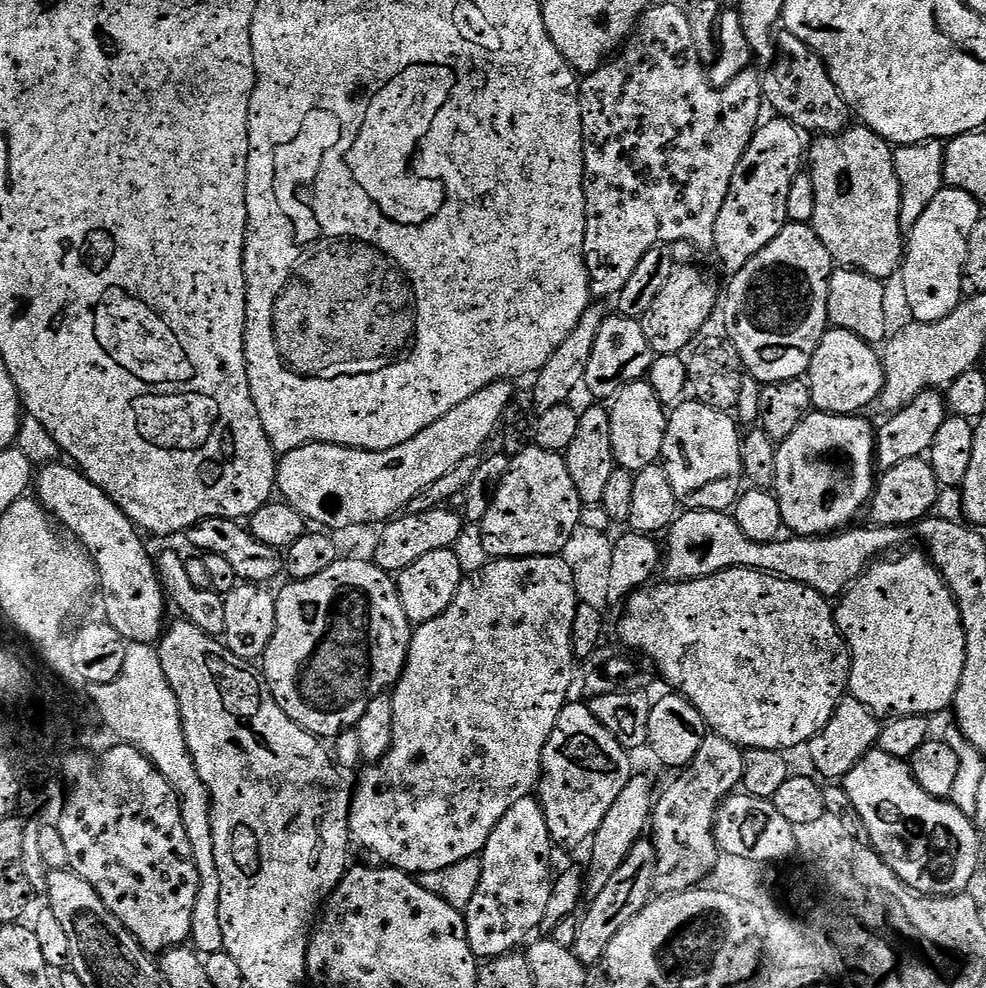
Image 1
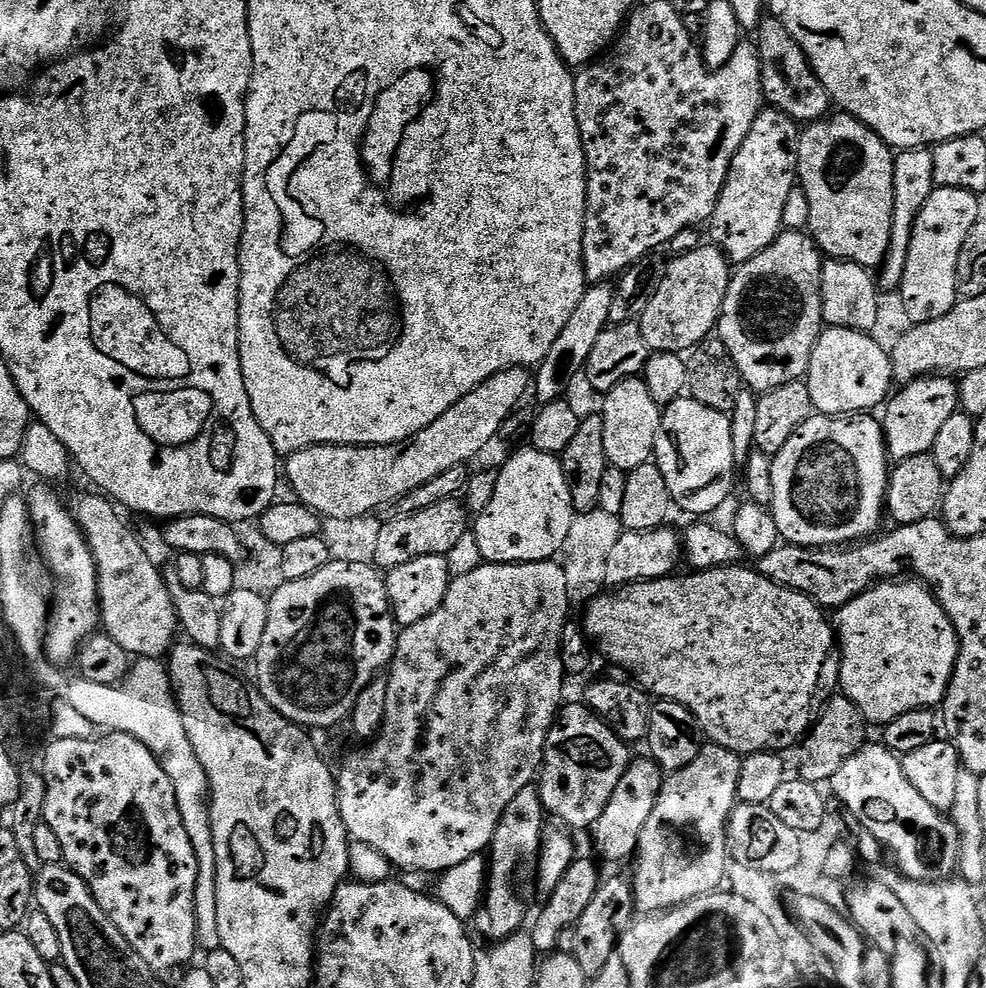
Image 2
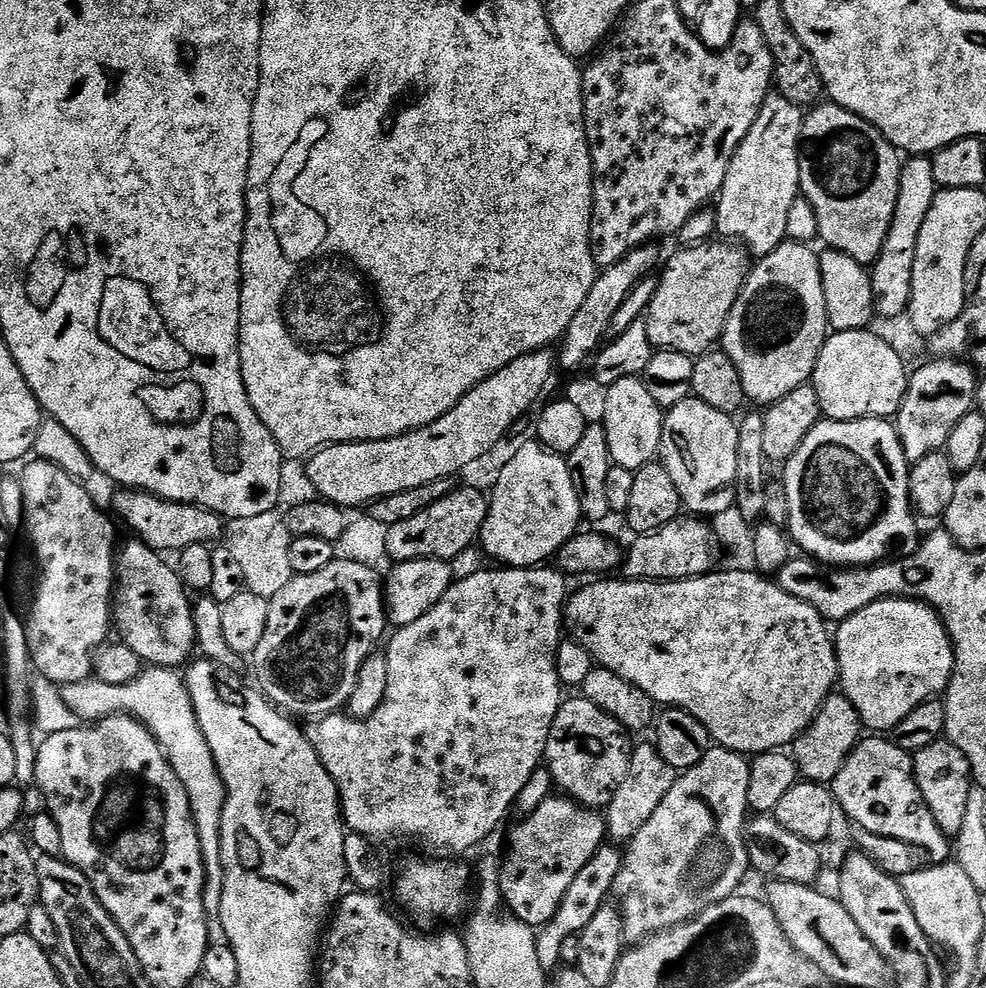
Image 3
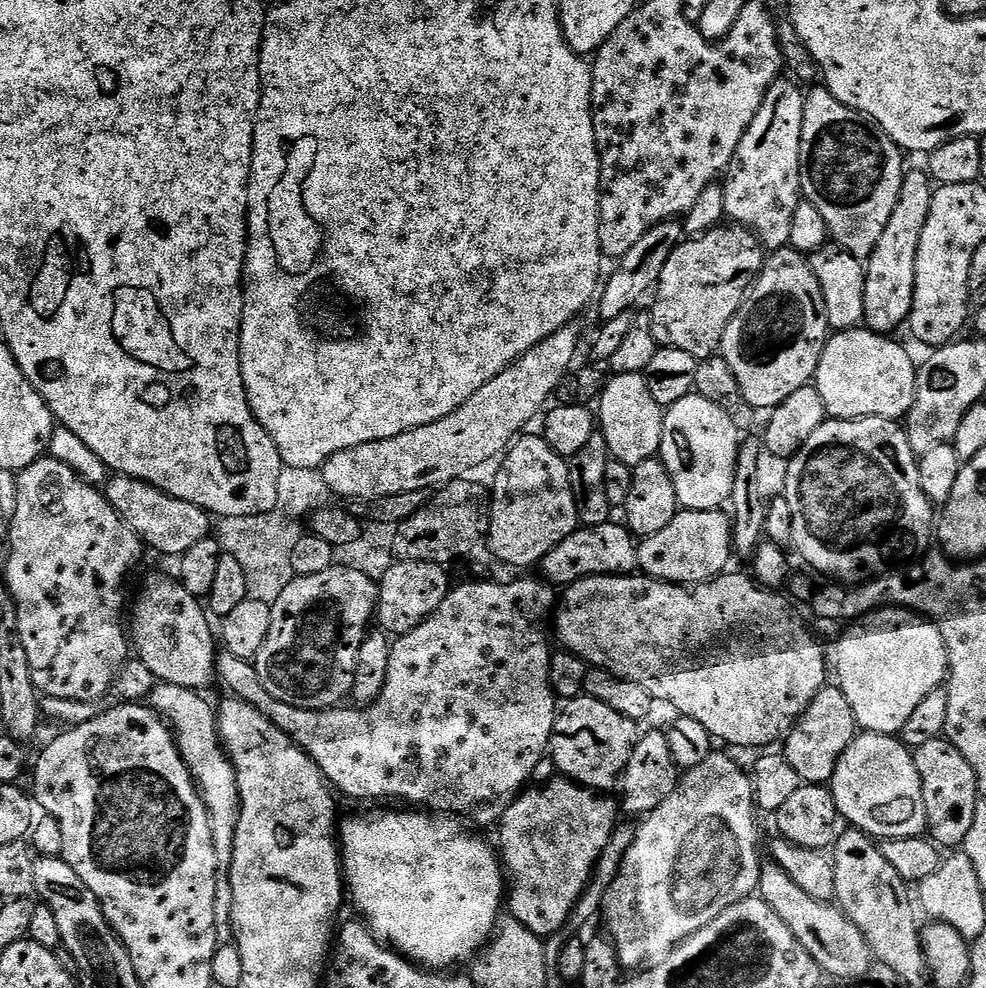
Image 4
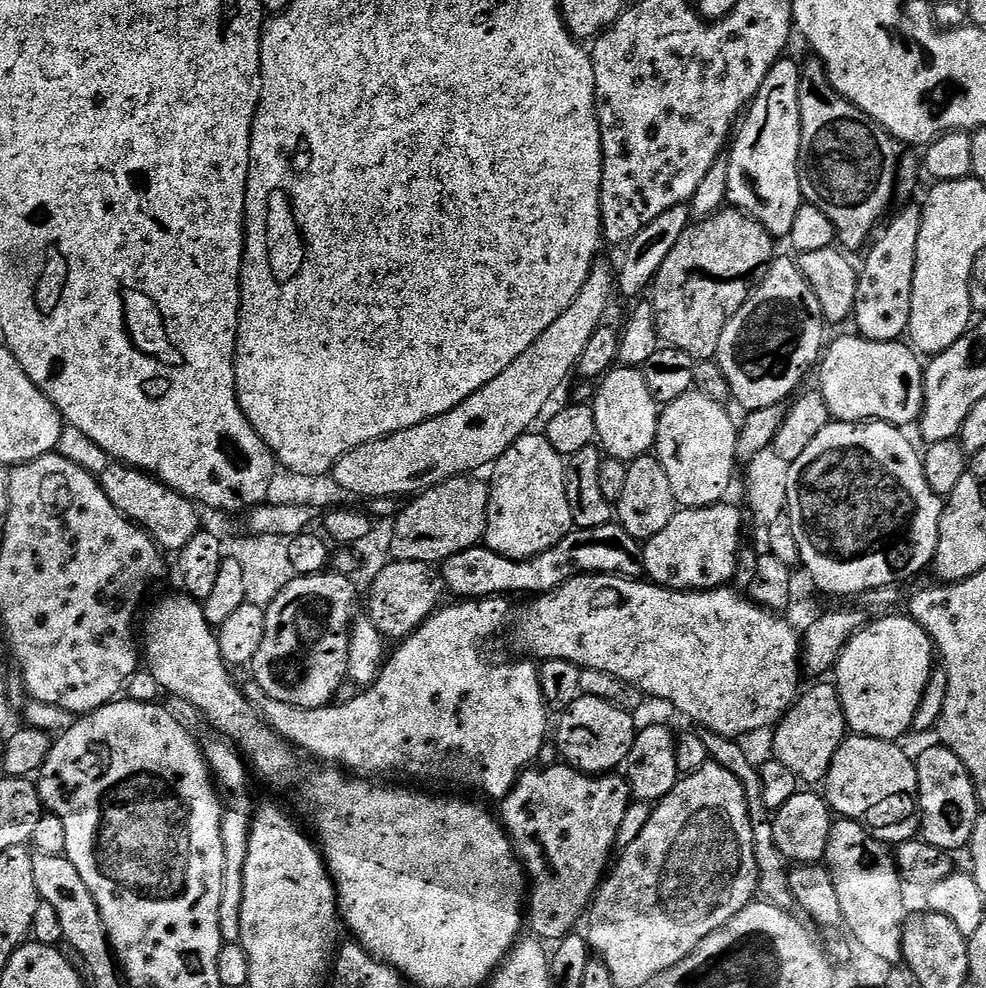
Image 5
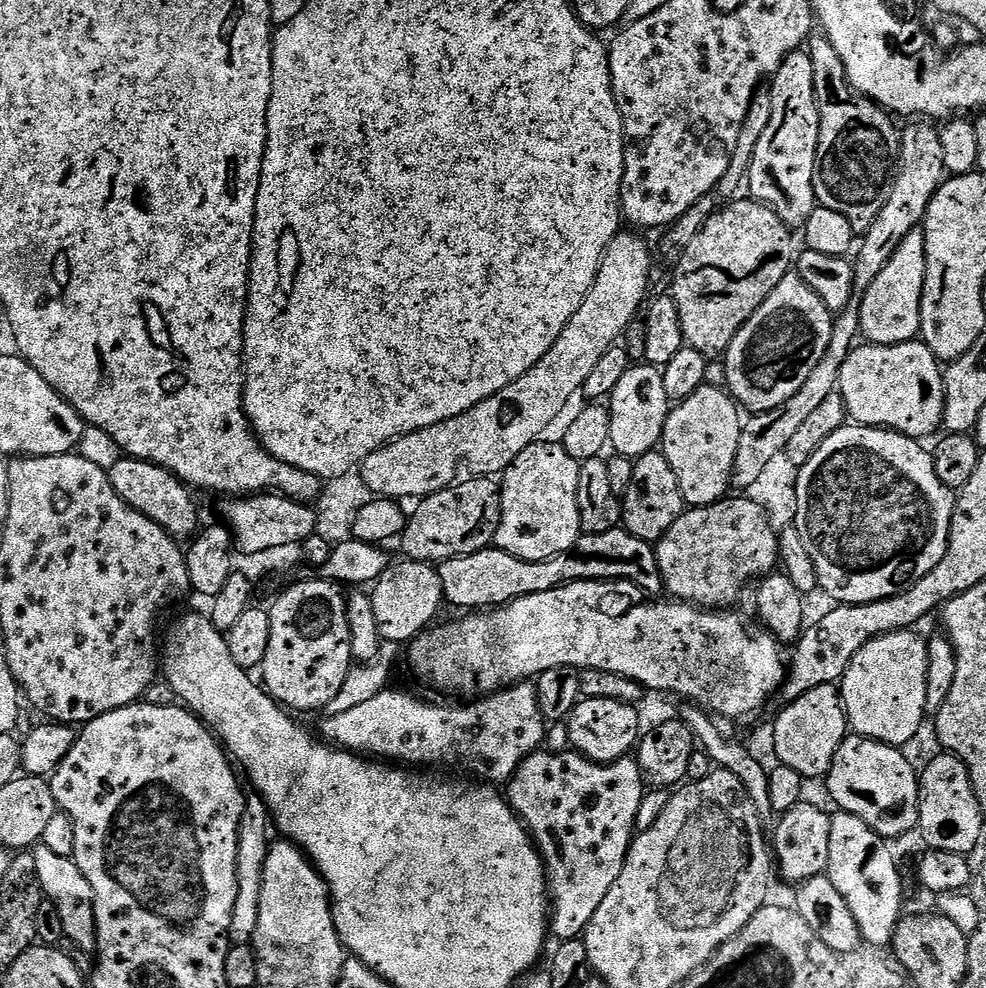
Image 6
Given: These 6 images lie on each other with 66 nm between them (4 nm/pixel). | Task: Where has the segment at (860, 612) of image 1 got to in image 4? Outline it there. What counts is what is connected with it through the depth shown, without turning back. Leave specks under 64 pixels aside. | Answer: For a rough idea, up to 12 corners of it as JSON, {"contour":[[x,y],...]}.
{"contour":[[885,606],[830,664],[857,729],[896,736],[948,679],[933,621]]}

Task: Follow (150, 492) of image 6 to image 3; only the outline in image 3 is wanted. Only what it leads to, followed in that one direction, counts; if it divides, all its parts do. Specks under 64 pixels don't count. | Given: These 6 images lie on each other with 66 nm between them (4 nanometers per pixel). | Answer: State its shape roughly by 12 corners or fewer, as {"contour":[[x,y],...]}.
{"contour":[[120,490],[115,515],[161,554],[214,545],[225,521],[192,504]]}

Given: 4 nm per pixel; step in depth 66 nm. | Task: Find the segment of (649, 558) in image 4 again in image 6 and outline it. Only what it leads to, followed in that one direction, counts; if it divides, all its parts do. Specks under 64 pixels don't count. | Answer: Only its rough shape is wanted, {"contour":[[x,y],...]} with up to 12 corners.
{"contour":[[749,498],[689,507],[655,541],[669,597],[737,603],[780,555]]}

